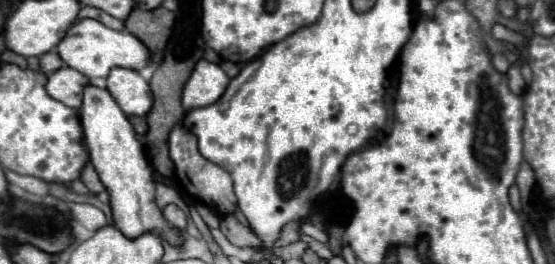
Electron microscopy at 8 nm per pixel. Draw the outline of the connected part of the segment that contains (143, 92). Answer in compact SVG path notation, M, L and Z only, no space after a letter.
M112 68L108 74L108 92L118 102L126 116L144 118L152 108L152 92L148 82L128 68Z

